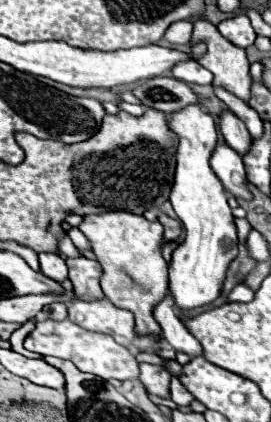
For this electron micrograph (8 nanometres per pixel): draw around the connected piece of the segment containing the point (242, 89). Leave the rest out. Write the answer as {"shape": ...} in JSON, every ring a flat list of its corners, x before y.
{"shape":[[200,17,200,19,194,21,194,33,192,33,192,39,190,39,190,43,188,44,175,45,163,38,156,44,188,53,188,51,192,51,192,47,194,47,196,43,204,43,204,45,206,45,206,51,204,51,204,55,198,59,198,63,204,65,208,71,212,71,212,75,214,75,214,85,220,85,220,87,228,89,230,93,234,93,236,97,240,97,240,99,244,99,244,101,248,103,252,77,250,77,250,73,248,73,248,65,250,65,250,63,248,63,248,59,246,59,246,53,244,53,242,47,236,47,236,45,230,43,226,37,222,37,220,31,216,29,216,25,212,25,208,19]]}

